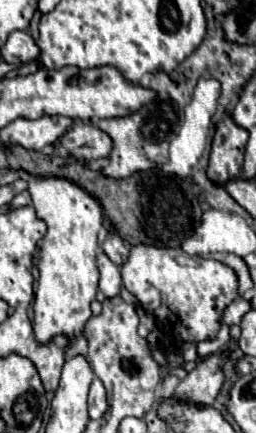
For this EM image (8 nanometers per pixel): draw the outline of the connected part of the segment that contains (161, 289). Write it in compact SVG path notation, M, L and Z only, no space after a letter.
M133 246L129 260L121 268L122 285L135 294L145 312L153 312L161 326L177 334L175 344L181 340L201 342L213 338L219 330L221 312L237 298L235 272L211 258L189 256L179 248L153 248Z

